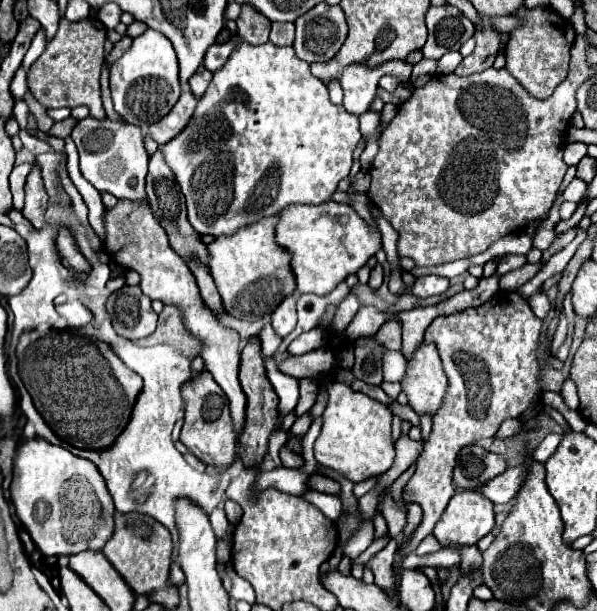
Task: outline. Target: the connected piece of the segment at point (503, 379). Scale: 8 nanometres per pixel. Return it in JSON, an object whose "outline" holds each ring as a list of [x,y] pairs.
{"outline":[[[499,290],[481,306],[439,316],[429,324],[423,344],[437,346],[449,390],[439,414],[433,418],[433,432],[417,458],[417,470],[401,492],[405,504],[417,502],[423,508],[421,524],[399,544],[401,554],[413,552],[433,532],[447,502],[455,494],[453,464],[457,464],[459,450],[481,438],[493,438],[503,420],[519,418],[533,404],[541,402],[543,386],[539,382],[541,368],[537,358],[541,324],[527,298],[509,290]]]}

